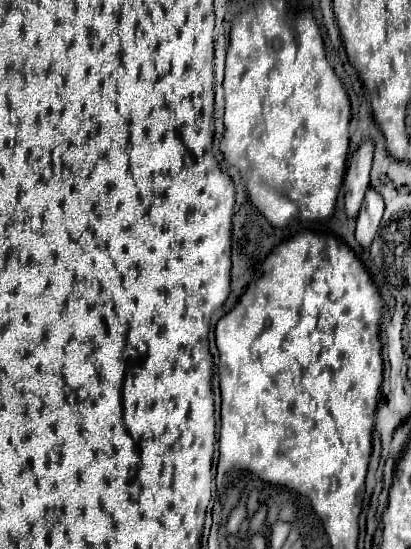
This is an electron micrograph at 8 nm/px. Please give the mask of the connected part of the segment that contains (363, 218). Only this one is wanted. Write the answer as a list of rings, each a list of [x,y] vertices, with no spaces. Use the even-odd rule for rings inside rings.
[[[373,188],[367,190],[365,194],[365,200],[363,200],[363,206],[361,206],[361,212],[357,216],[357,230],[355,230],[355,238],[361,246],[369,246],[377,228],[379,228],[379,222],[381,222],[381,216],[383,216],[383,200],[381,200],[381,194],[379,192],[373,192]]]

